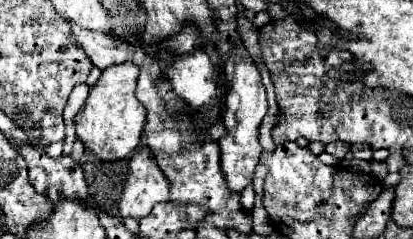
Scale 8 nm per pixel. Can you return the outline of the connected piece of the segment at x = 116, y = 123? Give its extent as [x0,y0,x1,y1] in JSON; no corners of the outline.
[75,62,145,162]

